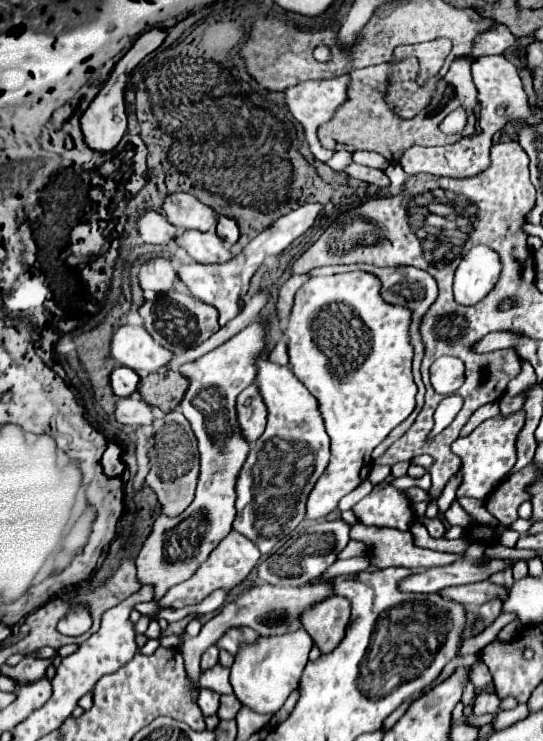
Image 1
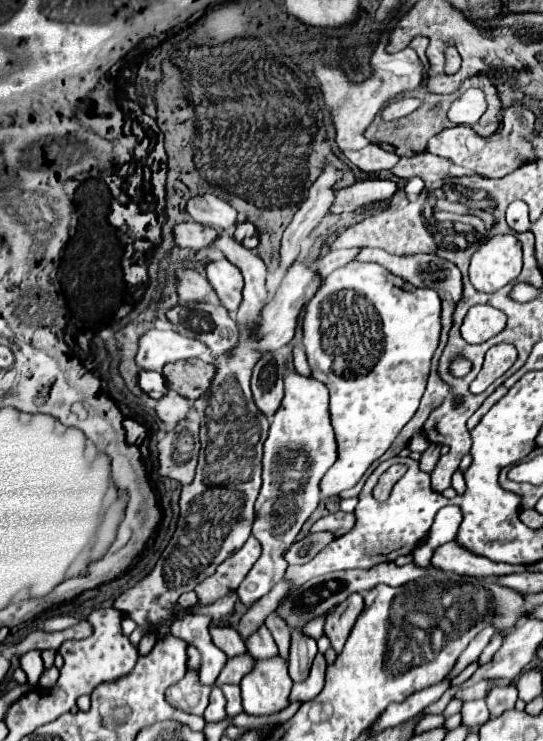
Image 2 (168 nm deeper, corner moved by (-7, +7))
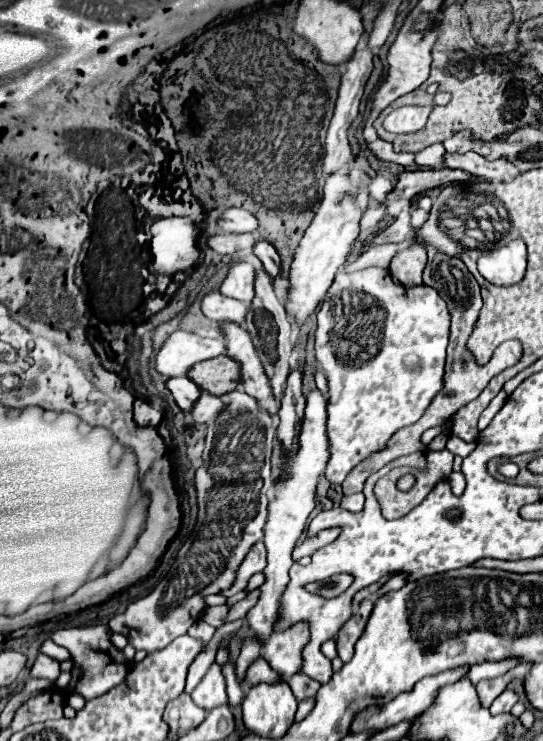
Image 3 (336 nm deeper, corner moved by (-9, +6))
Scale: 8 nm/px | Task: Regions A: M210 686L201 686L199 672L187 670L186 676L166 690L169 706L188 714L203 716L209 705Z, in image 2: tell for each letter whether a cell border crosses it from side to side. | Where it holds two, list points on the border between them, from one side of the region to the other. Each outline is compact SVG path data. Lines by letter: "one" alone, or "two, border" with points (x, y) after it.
A: one

